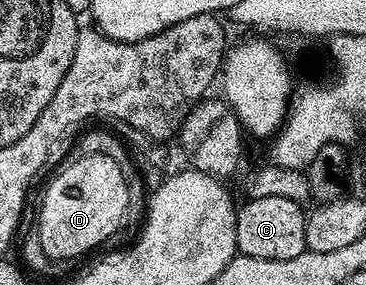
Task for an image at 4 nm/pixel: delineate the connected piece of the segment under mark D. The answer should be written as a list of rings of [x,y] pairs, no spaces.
[[[88,155],[87,157],[74,157],[71,165],[66,165],[50,181],[46,194],[42,197],[42,210],[36,216],[40,229],[41,246],[44,254],[54,261],[70,263],[73,257],[82,257],[85,253],[93,251],[97,245],[105,246],[126,218],[128,207],[128,187],[126,176],[108,159],[108,155]]]

